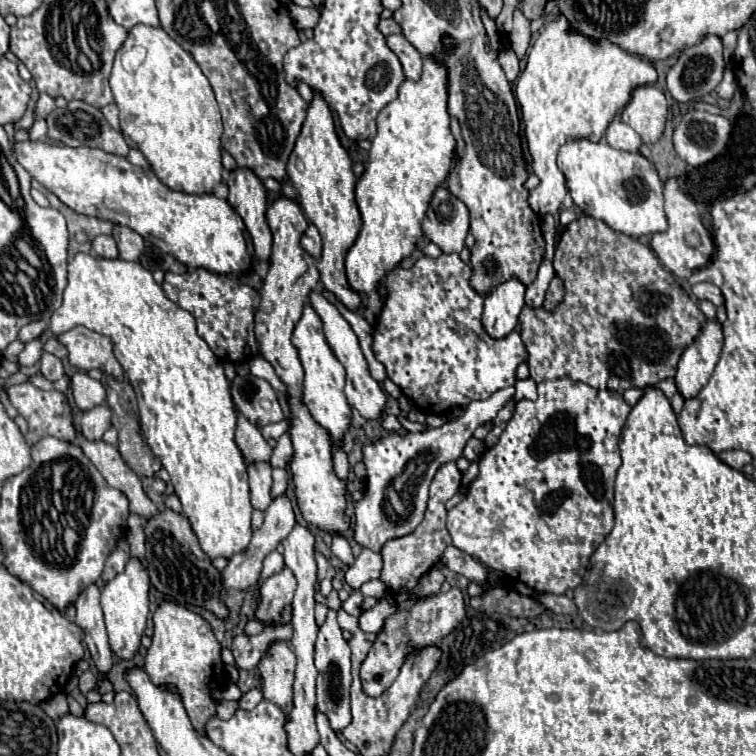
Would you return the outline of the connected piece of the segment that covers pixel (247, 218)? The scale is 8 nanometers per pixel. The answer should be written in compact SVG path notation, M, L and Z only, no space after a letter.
M236 168L228 176L228 204L240 214L254 244L254 256L268 262L272 254L272 234L266 224L266 188L252 170Z

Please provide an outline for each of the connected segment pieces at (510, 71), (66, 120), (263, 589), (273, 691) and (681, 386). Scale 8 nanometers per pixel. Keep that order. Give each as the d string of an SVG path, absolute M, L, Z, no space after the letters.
M508 48L504 52L500 52L500 66L502 70L506 72L506 78L510 82L514 82L518 78L518 72L520 72L520 66L518 66L518 56Z
M72 100L66 108L50 112L46 122L48 122L48 136L66 144L66 146L102 148L104 152L110 152L110 154L116 154L116 156L128 156L128 152L130 152L124 136L104 120L104 114L100 112L100 108L94 108L86 102Z
M284 566L278 574L270 576L260 586L260 604L256 610L258 620L278 620L282 606L292 602L296 590L296 578L288 566Z
M272 640L258 664L264 698L278 704L286 714L292 702L294 654L284 640Z
M708 320L702 338L698 338L692 346L682 354L676 368L676 390L684 400L696 398L698 392L708 384L708 378L718 362L718 354L722 350L722 328L716 320Z

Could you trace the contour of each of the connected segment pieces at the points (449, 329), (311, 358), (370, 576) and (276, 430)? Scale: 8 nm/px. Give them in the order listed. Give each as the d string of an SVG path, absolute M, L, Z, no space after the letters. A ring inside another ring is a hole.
M442 254L438 258L430 258L430 256L422 256L420 260L416 260L416 264L410 268L410 270L402 270L402 268L396 268L392 270L388 276L386 276L386 288L388 288L388 298L384 302L384 308L378 316L378 324L376 324L376 330L380 336L374 336L374 344L372 344L372 350L376 354L376 358L384 364L386 372L388 372L388 378L402 388L402 392L414 400L414 404L426 412L426 414L448 414L454 406L456 408L466 408L472 400L486 400L490 398L494 392L502 390L502 388L508 388L508 386L514 386L516 382L516 368L526 362L526 348L520 340L520 334L518 332L512 332L508 334L506 338L502 340L494 340L490 338L484 330L482 330L482 298L472 290L472 286L468 284L468 278L470 278L470 266L464 264L460 260L458 254Z
M306 304L300 322L294 328L294 336L292 336L294 346L298 348L300 354L300 362L304 366L304 390L302 390L302 402L306 404L310 416L324 428L328 430L328 434L332 436L332 440L342 442L344 436L350 430L352 424L352 408L344 396L344 380L346 380L346 372L344 366L336 360L336 356L332 354L330 346L326 344L324 332L322 332L322 322L320 316L314 312L314 308L310 304Z
M362 550L362 554L356 558L356 562L346 570L346 584L350 588L360 588L364 582L368 580L376 580L380 578L380 570L382 570L382 558L380 554L374 554L372 550Z
M282 420L282 422L278 422L278 424L268 424L268 426L262 426L262 436L264 438L280 438L284 432L288 430L288 420Z

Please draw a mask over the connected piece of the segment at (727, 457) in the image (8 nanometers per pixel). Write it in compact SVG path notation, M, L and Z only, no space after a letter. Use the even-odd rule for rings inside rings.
M724 450L724 452L718 452L718 458L734 470L742 470L744 464L752 462L752 456L742 450Z

